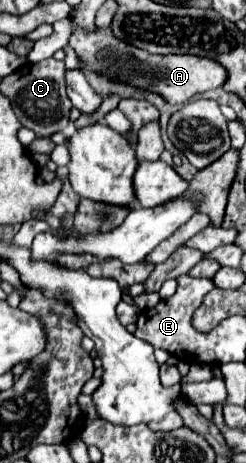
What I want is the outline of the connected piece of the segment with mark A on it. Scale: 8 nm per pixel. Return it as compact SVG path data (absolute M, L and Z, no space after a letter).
M75 28L69 40L69 46L77 52L81 70L89 70L113 82L123 82L133 88L149 90L163 96L169 104L185 104L191 96L213 90L223 86L227 80L227 70L215 62L201 56L187 56L187 54L169 54L169 56L155 56L127 44L125 40L115 40L111 28L95 28L95 32L85 32L83 28Z

